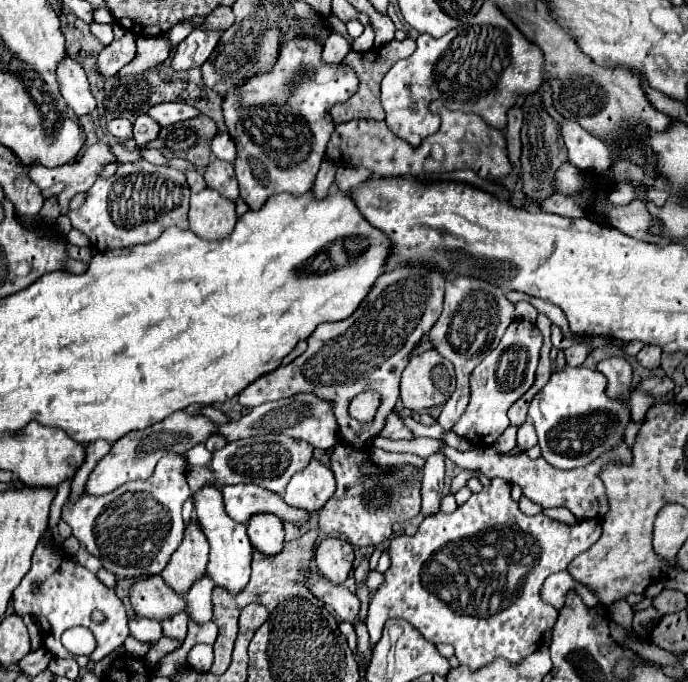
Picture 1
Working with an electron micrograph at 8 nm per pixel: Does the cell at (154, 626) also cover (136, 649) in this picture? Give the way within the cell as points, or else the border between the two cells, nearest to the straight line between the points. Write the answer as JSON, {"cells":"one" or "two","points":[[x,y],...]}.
{"cells":"two","points":[[129,635],[132,635],[132,637],[138,639],[138,641],[142,641],[142,643],[147,643],[151,648]]}

